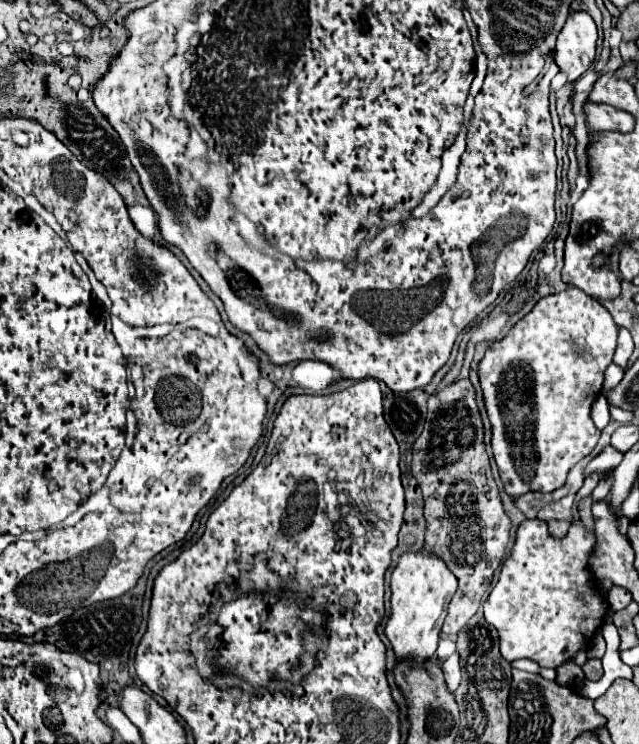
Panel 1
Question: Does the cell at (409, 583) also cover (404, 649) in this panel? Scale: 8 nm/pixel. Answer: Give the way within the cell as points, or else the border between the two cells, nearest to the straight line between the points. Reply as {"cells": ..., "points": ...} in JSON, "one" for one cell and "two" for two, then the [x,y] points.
{"cells":"one","points":[[409,596],[420,620]]}

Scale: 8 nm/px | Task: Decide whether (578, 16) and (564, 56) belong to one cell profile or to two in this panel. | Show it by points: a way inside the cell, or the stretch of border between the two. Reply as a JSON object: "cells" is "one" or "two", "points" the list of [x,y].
{"cells":"one","points":[[570,35]]}

